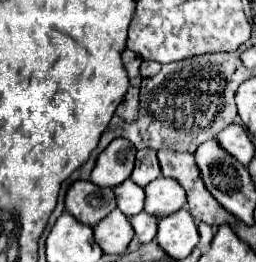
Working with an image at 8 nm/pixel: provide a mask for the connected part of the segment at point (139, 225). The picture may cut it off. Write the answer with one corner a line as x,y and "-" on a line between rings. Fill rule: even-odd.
138,213
134,217
130,217
130,223
136,231
136,237
142,241
142,243
150,243
156,233
158,233
158,219
154,215
148,215
148,213

